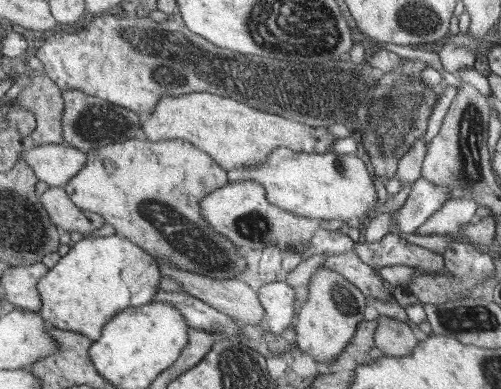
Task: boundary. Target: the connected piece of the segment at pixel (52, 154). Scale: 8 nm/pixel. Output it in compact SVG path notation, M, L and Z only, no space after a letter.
M46 143L20 154L40 181L64 188L86 166L90 155L68 143Z

